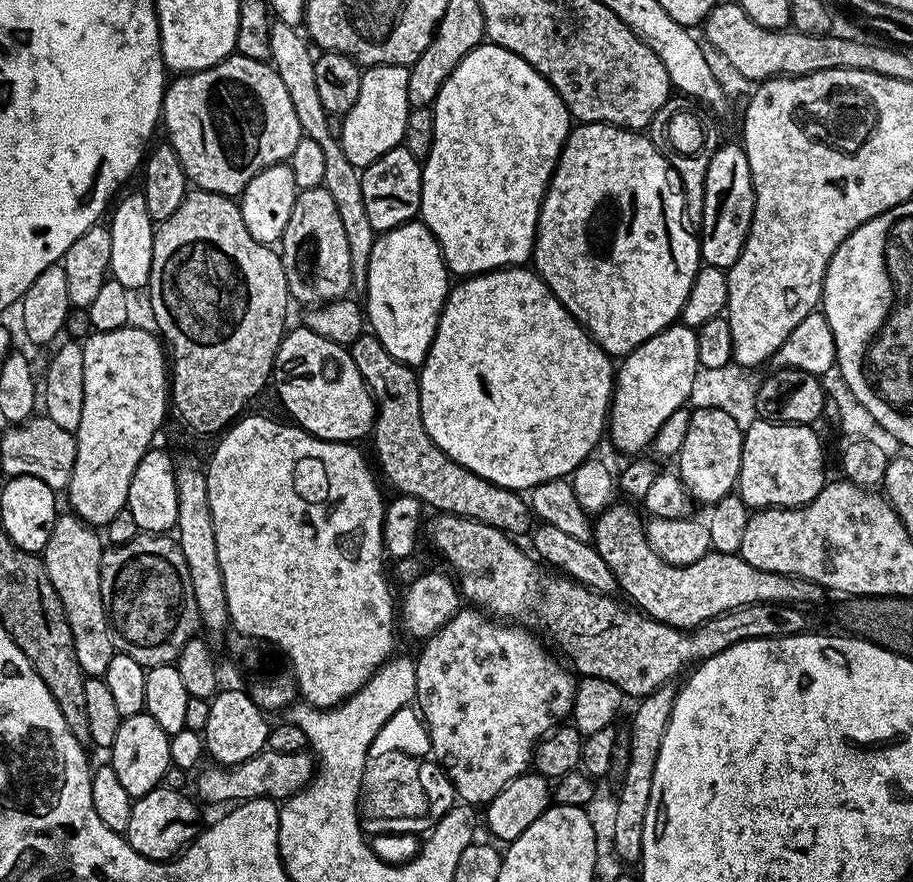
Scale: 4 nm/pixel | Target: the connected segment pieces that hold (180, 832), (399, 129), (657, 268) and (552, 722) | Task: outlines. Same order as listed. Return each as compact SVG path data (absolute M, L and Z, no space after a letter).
M161 786L150 790L145 796L133 799L126 839L135 852L148 860L171 860L196 839L196 819L199 818L201 809L191 795L186 795L178 789Z
M374 64L361 71L362 90L358 90L358 102L342 117L340 148L356 169L370 167L391 148L404 143L406 118L410 111L406 82L408 68L403 64Z
M580 122L569 131L560 161L556 163L556 169L550 178L540 207L540 217L536 227L534 268L546 282L548 289L559 298L562 306L566 306L568 313L583 326L584 331L595 340L597 346L613 358L623 358L638 346L642 346L642 342L654 338L654 334L658 334L663 328L668 328L680 319L680 311L690 294L690 286L694 286L696 272L702 266L700 241L697 233L693 229L692 233L687 226L689 227L684 215L684 191L680 189L680 180L647 135L631 128L618 128L614 124Z
M461 610L457 612L454 618L446 621L433 636L429 636L427 640L423 641L421 648L424 649L421 650L420 656L417 655L415 657L416 695L414 704L423 719L425 728L428 729L431 755L433 757L436 756L437 762L440 763L437 765L448 775L448 780L454 786L456 793L470 805L479 806L480 804L480 806L487 806L494 798L494 794L498 794L498 790L502 790L502 786L506 786L506 782L510 782L514 778L518 778L522 773L529 771L530 765L533 763L533 753L536 750L536 745L544 737L548 736L572 711L572 698L574 695L573 673L559 659L556 661L531 634L533 635L527 627L489 618L479 610Z

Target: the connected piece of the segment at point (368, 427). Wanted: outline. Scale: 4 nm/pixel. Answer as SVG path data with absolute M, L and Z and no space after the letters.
M297 326L296 329L285 331L284 341L278 346L278 354L276 355L276 361L272 367L271 383L276 384L276 392L280 395L280 400L284 403L284 408L289 412L291 419L295 421L299 427L303 428L305 432L308 432L312 436L316 436L319 440L335 440L337 442L360 442L360 439L367 437L372 431L372 425L376 423L376 401L372 398L372 392L366 386L363 374L358 370L358 366L354 366L354 358L351 351L345 345L335 344L330 342L326 338L322 338L318 334L314 334L309 328L303 326Z

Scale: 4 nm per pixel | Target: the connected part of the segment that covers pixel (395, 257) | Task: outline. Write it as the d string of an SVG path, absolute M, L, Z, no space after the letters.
M419 219L392 228L389 232L379 233L375 239L368 252L368 273L364 276L364 300L362 299L371 335L378 337L382 346L386 346L386 350L390 350L398 362L419 366L428 356L440 311L443 310L444 300L450 291L448 267L444 265L444 256L440 253L434 234Z

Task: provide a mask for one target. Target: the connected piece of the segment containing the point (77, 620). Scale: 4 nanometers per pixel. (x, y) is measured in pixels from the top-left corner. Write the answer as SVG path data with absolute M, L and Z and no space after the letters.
M75 514L67 515L57 515L42 559L54 590L58 590L62 610L66 610L66 622L70 622L70 630L74 634L74 654L78 654L78 666L82 666L85 677L100 678L106 666L110 666L110 658L117 653L112 644L112 625L102 602L100 567L106 548L101 533L93 525Z

